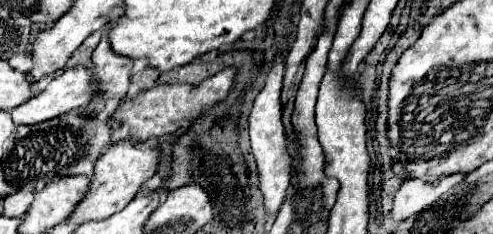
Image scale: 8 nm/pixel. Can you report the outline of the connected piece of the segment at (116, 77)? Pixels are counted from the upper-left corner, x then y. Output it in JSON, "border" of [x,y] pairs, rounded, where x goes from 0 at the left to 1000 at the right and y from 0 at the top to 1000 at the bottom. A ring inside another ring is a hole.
{"border":[[[229,94],[213,103],[209,162],[201,197],[189,222],[189,299],[193,333],[201,350],[201,410],[181,436],[181,453],[168,470],[168,487],[201,487],[213,453],[213,427],[237,419],[245,427],[258,402],[258,376],[266,359],[266,291],[270,291],[270,248],[233,231],[221,179],[221,128]]]}

